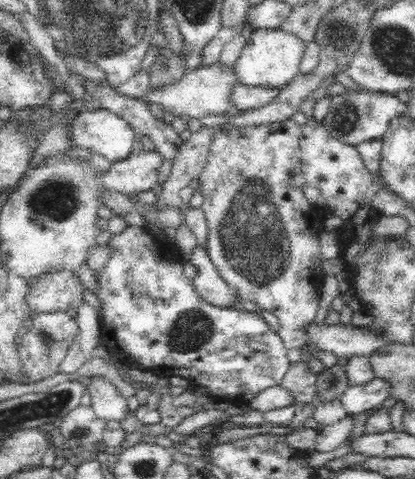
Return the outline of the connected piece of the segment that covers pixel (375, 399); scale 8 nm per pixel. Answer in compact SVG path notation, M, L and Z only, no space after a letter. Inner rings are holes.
M373 378L361 385L347 385L339 396L349 416L363 413L366 408L379 407L393 393L393 382L381 378Z

